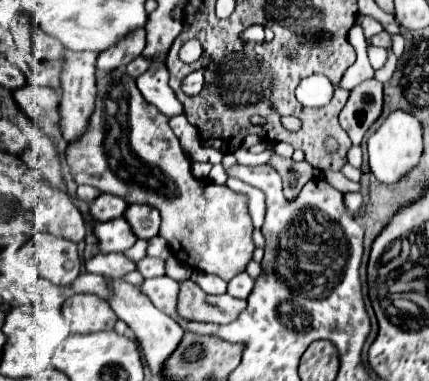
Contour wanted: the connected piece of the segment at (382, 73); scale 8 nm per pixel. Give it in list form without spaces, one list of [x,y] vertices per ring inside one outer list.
[[[388,50],[388,60],[386,60],[386,64],[384,64],[380,70],[376,70],[374,76],[376,76],[380,82],[386,82],[386,80],[390,78],[390,74],[394,72],[394,66],[396,66],[396,56],[394,56],[392,50]]]

